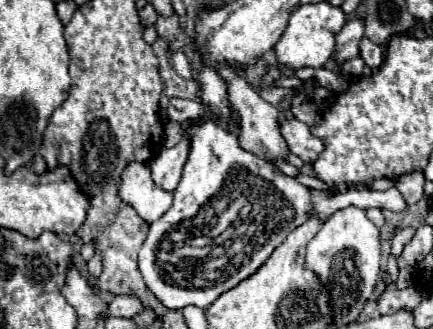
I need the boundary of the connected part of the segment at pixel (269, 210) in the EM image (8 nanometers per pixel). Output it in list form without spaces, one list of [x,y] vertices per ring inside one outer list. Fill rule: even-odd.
[[[186,121],[186,123],[182,123],[182,131],[188,133],[188,137],[190,137],[190,155],[188,155],[188,161],[184,165],[182,179],[180,179],[180,183],[176,187],[176,193],[174,193],[174,205],[168,209],[168,213],[164,213],[164,217],[160,217],[160,221],[154,221],[150,225],[148,237],[146,237],[142,249],[138,253],[138,267],[142,271],[146,287],[168,309],[184,309],[186,305],[196,305],[200,309],[206,309],[224,291],[236,287],[240,281],[244,281],[252,273],[256,273],[256,269],[260,269],[260,265],[264,265],[264,261],[268,261],[268,257],[284,241],[284,237],[292,229],[300,227],[310,215],[318,215],[320,221],[326,221],[334,211],[350,207],[350,205],[360,207],[360,209],[378,207],[378,209],[390,209],[390,211],[402,211],[406,207],[406,201],[404,201],[404,197],[400,195],[400,191],[396,187],[390,187],[388,191],[352,189],[352,191],[346,191],[346,193],[328,193],[328,191],[318,191],[318,189],[304,187],[296,179],[284,175],[274,163],[268,163],[268,161],[240,149],[236,135],[224,131],[222,127],[218,127],[212,121],[204,121],[204,123]],[[220,213],[242,213],[242,215],[246,213],[246,215],[252,215],[250,221],[252,221],[254,229],[246,229],[246,235],[242,235],[244,245],[238,251],[236,249],[230,251],[230,255],[236,255],[236,257],[230,257],[230,263],[214,263],[214,269],[198,269],[200,261],[190,259],[190,261],[194,261],[196,267],[186,267],[184,257],[176,255],[172,243],[188,239],[190,237],[190,235],[186,235],[188,231],[194,231],[194,235],[198,231],[206,231],[206,235],[208,235],[210,233],[210,215],[220,215]]]

